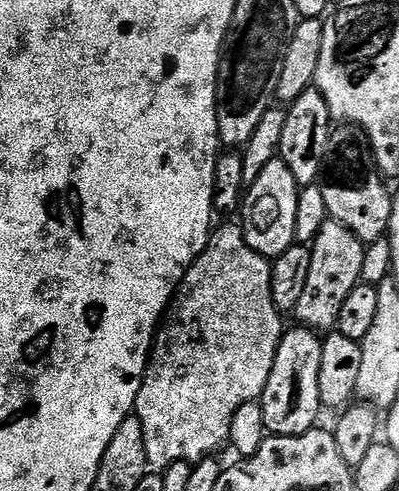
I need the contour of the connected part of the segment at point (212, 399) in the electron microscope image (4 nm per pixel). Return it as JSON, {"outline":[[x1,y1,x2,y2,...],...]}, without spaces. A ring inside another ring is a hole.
{"outline":[[241,226,222,227,213,232,204,249,204,253,188,269,184,281,178,286,178,293,170,304,154,337,154,346,150,349,150,361,146,365,146,375,142,378,140,393,134,402,133,414,143,423,144,444,147,449,147,465,151,472,162,473,174,462,191,462,202,459,213,453,217,447,226,447,230,437,232,417,236,417,236,409,240,405,261,400,268,391,268,377,272,373,272,361,276,361,276,349,284,334,282,327,283,312,273,303,273,277,271,275,271,260,256,253,248,245,246,234]]}

